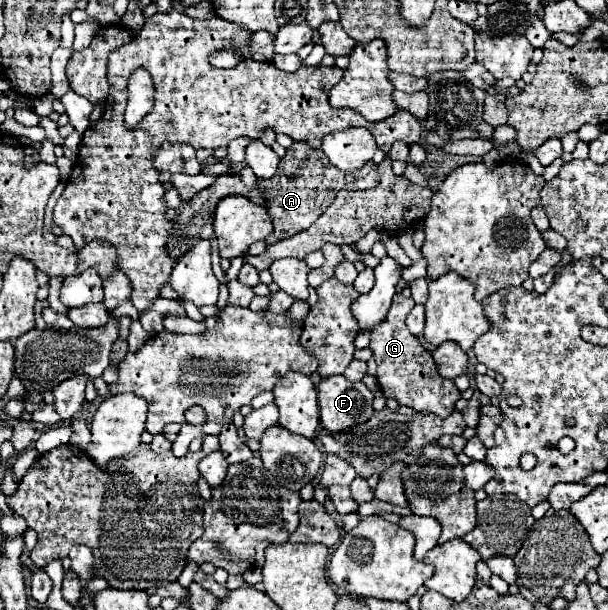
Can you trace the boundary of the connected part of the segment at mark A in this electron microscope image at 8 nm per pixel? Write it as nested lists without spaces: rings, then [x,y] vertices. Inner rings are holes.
[[[293,143],[285,157],[279,163],[279,169],[275,177],[271,179],[259,179],[257,187],[261,187],[261,193],[265,197],[265,209],[269,211],[273,219],[273,231],[267,239],[266,244],[274,244],[281,239],[289,238],[295,233],[301,233],[309,229],[309,225],[327,211],[327,207],[333,203],[337,193],[341,189],[357,191],[357,189],[373,189],[379,183],[379,173],[373,163],[365,165],[357,173],[341,173],[339,169],[333,169],[329,165],[329,159],[321,149],[311,149],[305,143]]]

